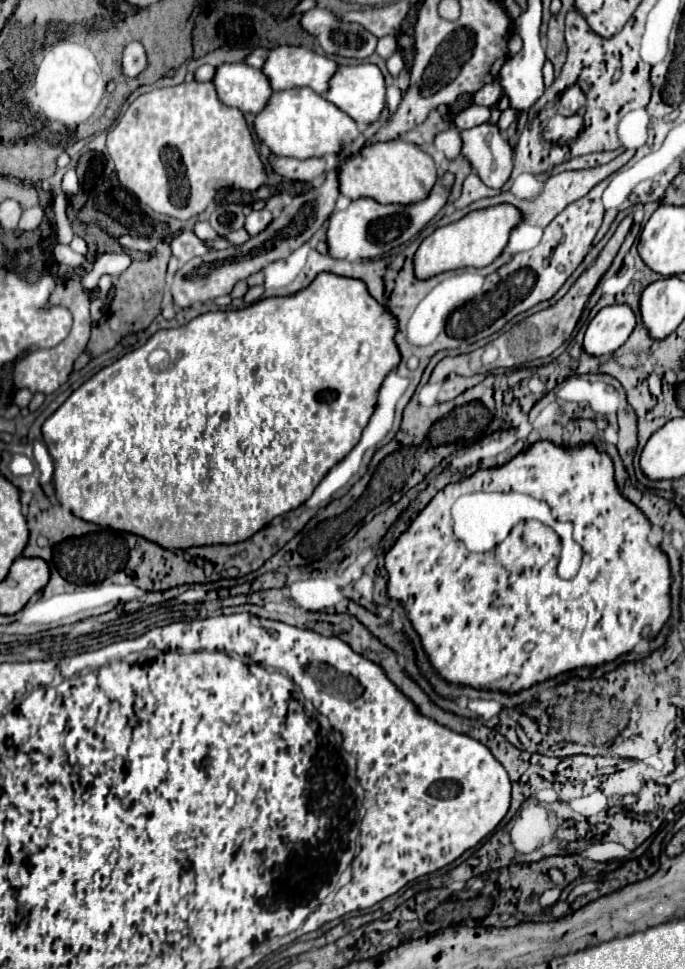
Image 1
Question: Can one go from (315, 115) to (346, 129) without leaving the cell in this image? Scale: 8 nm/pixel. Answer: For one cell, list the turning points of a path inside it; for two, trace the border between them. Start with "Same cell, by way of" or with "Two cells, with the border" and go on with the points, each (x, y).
Same cell, by way of (332, 115)

